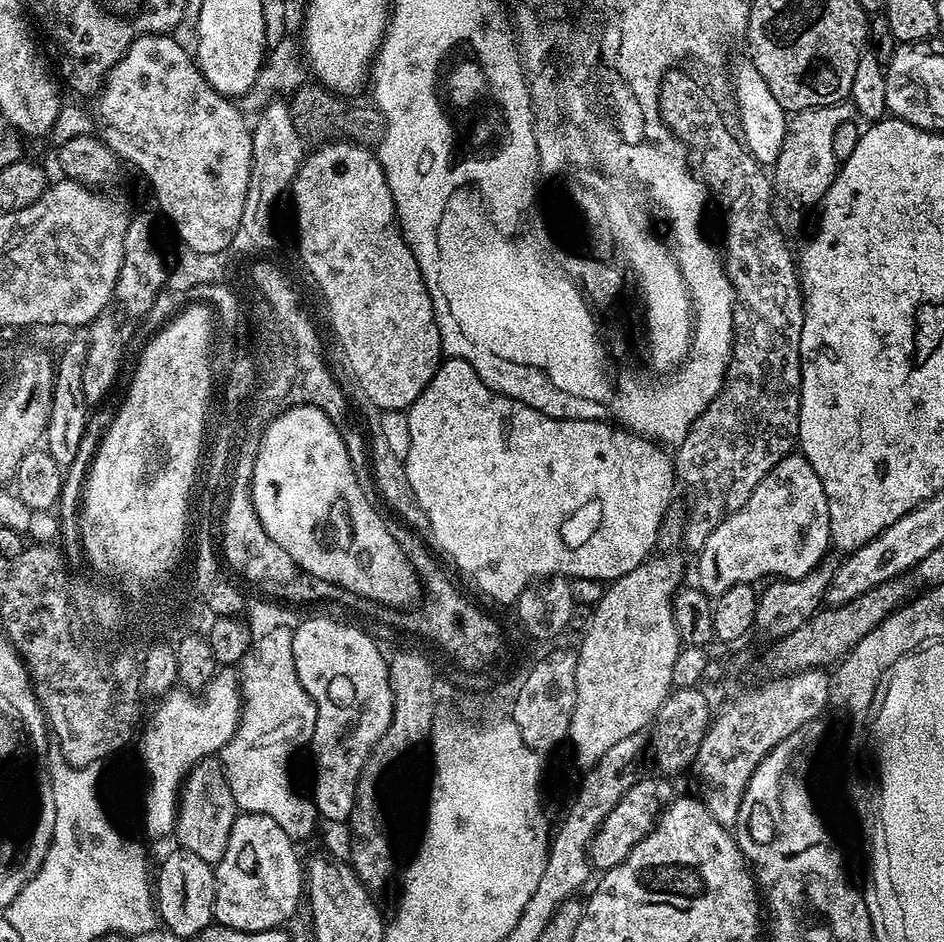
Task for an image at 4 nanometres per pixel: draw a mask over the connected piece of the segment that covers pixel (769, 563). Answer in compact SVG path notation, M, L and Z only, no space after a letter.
M789 454L780 459L774 467L767 472L762 478L762 482L758 482L758 486L754 486L754 494L750 494L750 498L746 502L746 506L742 506L734 514L730 514L721 524L713 530L705 545L700 548L696 560L696 580L695 583L702 591L709 596L715 598L726 594L726 590L730 590L730 586L738 586L739 584L752 584L756 582L759 576L780 576L784 580L801 580L806 578L812 572L816 571L821 564L825 563L827 552L830 552L832 543L832 535L830 534L830 506L826 498L826 490L822 486L822 482L818 478L818 474L814 474L814 466L802 454Z

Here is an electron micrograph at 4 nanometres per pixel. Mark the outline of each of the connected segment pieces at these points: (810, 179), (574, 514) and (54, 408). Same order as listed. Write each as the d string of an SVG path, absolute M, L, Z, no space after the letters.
M841 102L802 110L789 119L788 133L774 165L774 200L779 211L781 208L786 215L792 216L803 208L815 209L823 201L838 171L838 161L834 158L834 130L853 116L851 103Z
M451 358L441 363L434 378L430 378L426 390L422 390L420 397L407 409L406 415L410 426L410 450L408 459L404 461L404 469L428 519L430 536L436 539L435 547L440 547L490 599L497 600L500 604L515 605L519 597L529 591L528 583L535 576L576 577L611 582L634 570L653 555L652 547L656 544L660 523L672 504L672 491L677 491L678 488L673 457L669 453L667 456L663 452L665 449L657 441L603 420L559 420L548 417L524 405L522 401L495 392L486 382L482 382L470 362Z
M83 335L73 336L76 337L61 350L60 356L58 352L58 359L54 364L56 373L46 433L46 450L62 470L68 470L80 456L80 443L84 440L84 430L88 426L88 411L90 411L86 394L82 394L82 368L86 366L88 342Z

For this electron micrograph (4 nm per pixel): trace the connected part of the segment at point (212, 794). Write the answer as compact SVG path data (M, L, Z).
M209 758L196 765L184 779L176 809L174 840L183 851L198 854L202 862L215 866L226 854L237 815L238 807L228 785L225 765L219 759Z

